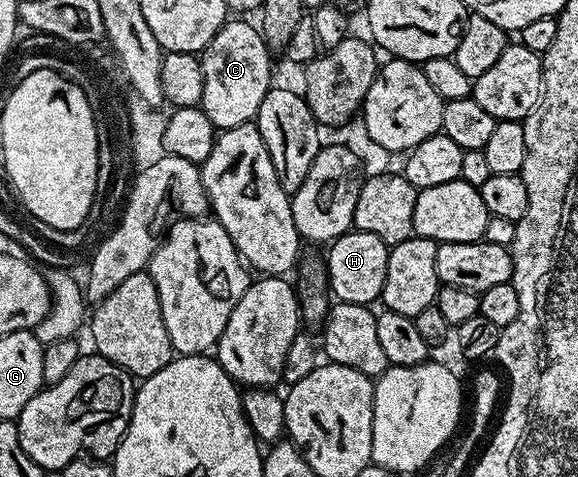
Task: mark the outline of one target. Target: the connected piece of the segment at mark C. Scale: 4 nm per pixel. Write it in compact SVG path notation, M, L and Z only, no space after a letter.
M229 19L214 34L214 38L204 47L200 56L200 65L204 75L204 93L200 99L199 107L203 108L206 118L210 118L212 125L217 130L242 126L243 124L253 123L262 106L262 98L266 98L269 88L273 87L272 80L272 56L273 53L264 40L264 34L255 23L247 24L247 19Z

